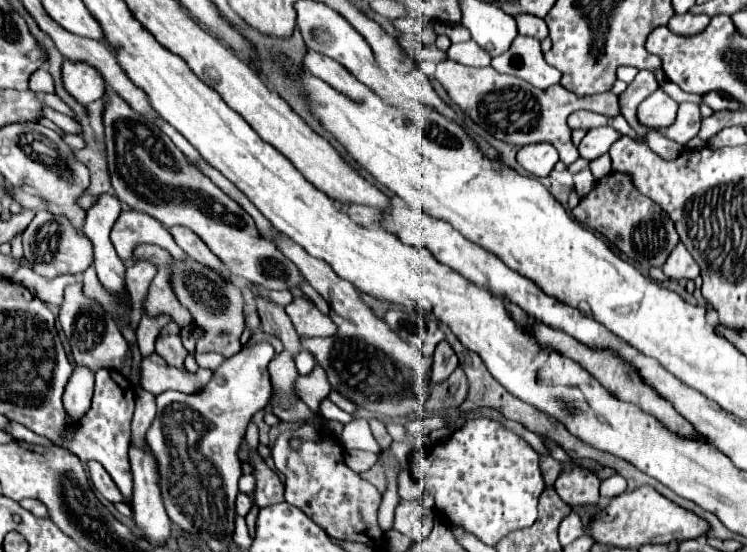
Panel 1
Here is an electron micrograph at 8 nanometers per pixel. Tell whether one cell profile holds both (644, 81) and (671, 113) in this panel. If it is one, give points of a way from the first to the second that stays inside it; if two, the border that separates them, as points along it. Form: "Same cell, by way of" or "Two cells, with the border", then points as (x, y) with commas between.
Two cells, with the border (650, 130), (649, 128), (642, 128), (638, 124), (637, 109), (647, 97), (650, 97), (660, 88)

